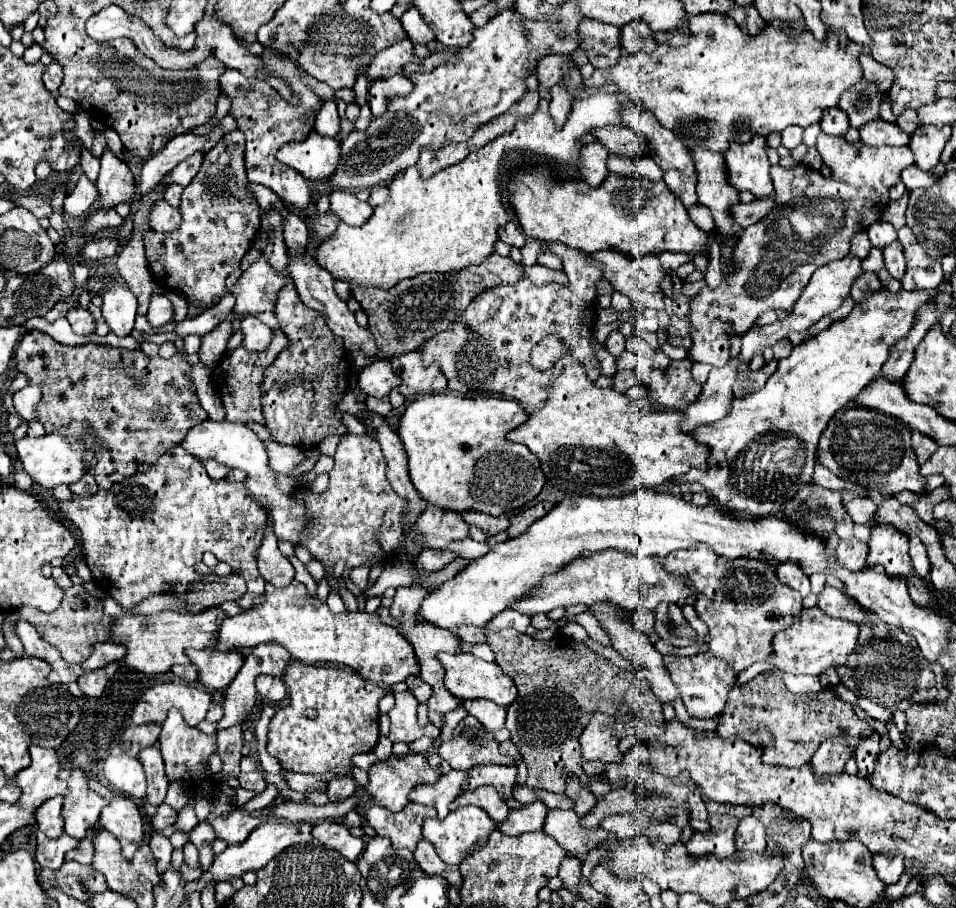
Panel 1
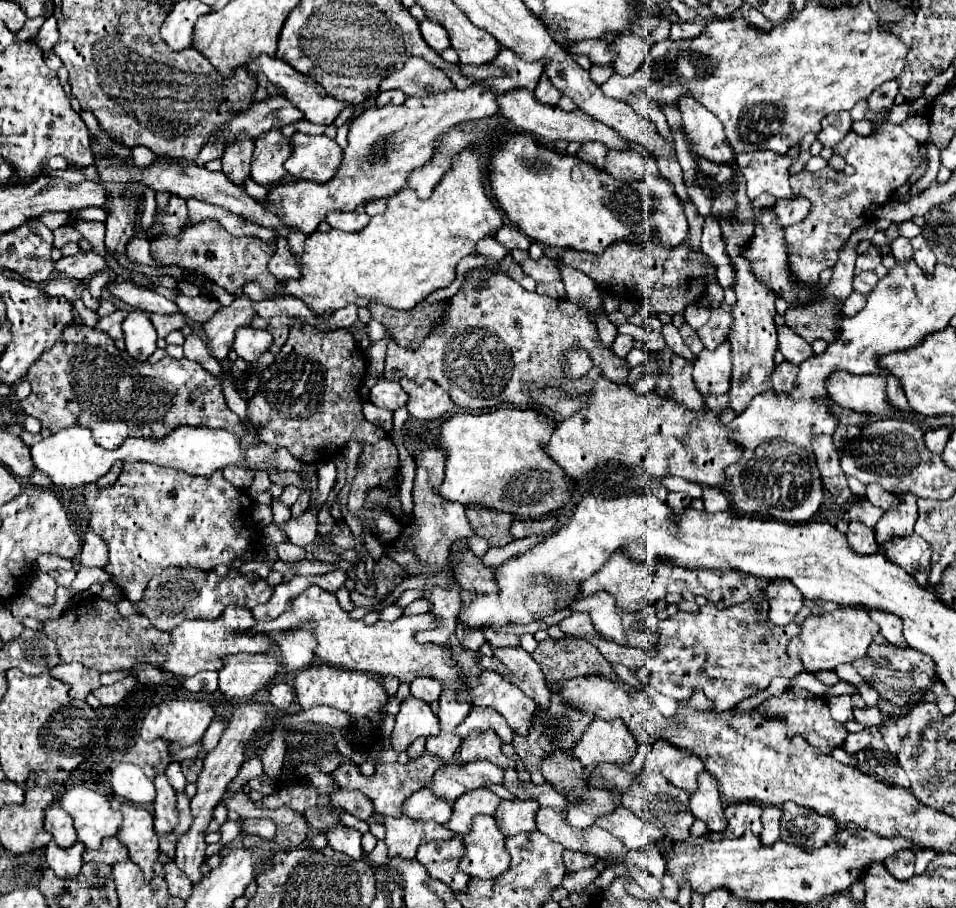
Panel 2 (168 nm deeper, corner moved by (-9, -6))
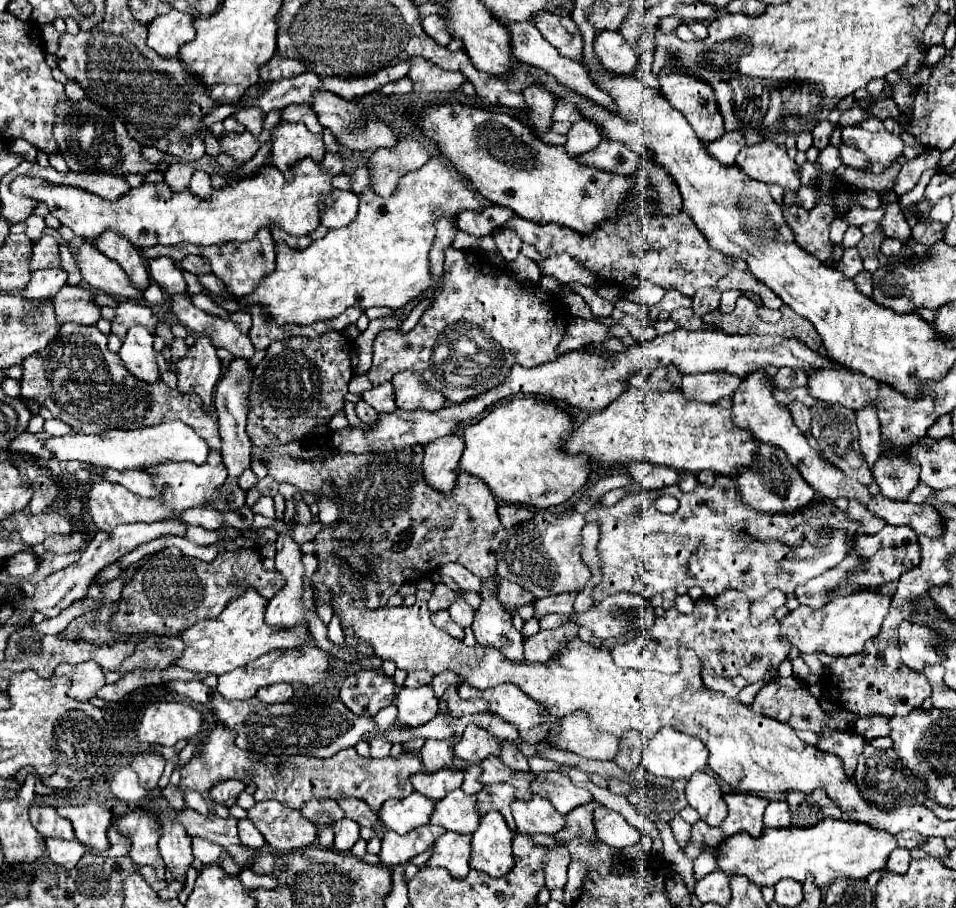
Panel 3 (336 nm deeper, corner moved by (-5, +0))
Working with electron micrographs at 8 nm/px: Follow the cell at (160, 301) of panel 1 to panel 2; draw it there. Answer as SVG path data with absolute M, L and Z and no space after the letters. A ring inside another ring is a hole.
M132 281L126 283L110 283L108 285L112 295L118 297L120 301L124 301L126 305L134 307L134 309L142 309L146 313L158 313L158 315L174 315L178 313L178 305L170 299L166 299L164 295L158 295L146 287L134 285Z

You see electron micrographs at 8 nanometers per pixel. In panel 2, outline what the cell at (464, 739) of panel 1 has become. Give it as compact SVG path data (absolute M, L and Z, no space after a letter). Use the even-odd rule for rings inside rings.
M474 731L460 745L460 751L458 751L460 763L472 763L472 761L486 759L504 769L516 767L516 763L500 751L500 745L502 745L500 737L496 737L494 731Z

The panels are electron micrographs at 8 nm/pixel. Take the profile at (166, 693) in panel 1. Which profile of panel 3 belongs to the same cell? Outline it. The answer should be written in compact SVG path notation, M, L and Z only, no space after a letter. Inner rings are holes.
M152 703L140 721L138 739L146 745L172 747L180 739L192 739L202 727L202 713L186 703Z

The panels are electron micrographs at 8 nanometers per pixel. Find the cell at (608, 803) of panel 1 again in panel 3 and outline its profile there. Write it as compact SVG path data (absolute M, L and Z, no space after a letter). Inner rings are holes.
M560 771L538 773L532 783L532 793L546 797L560 815L566 815L574 807L580 807L592 801L592 795L586 789L572 785L570 779Z

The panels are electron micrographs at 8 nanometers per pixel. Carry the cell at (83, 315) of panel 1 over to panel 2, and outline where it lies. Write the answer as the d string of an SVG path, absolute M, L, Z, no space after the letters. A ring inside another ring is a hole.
M116 311L112 315L100 317L94 325L94 329L108 333L112 339L122 339L122 319L124 319L124 311Z

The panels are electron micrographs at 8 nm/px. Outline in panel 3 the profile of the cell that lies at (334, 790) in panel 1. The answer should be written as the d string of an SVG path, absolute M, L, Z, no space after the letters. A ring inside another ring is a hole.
M346 797L346 799L340 799L338 805L344 809L348 819L360 823L362 827L374 827L378 821L378 815L372 809L368 809L368 805L364 805L364 801L360 801L360 799Z

